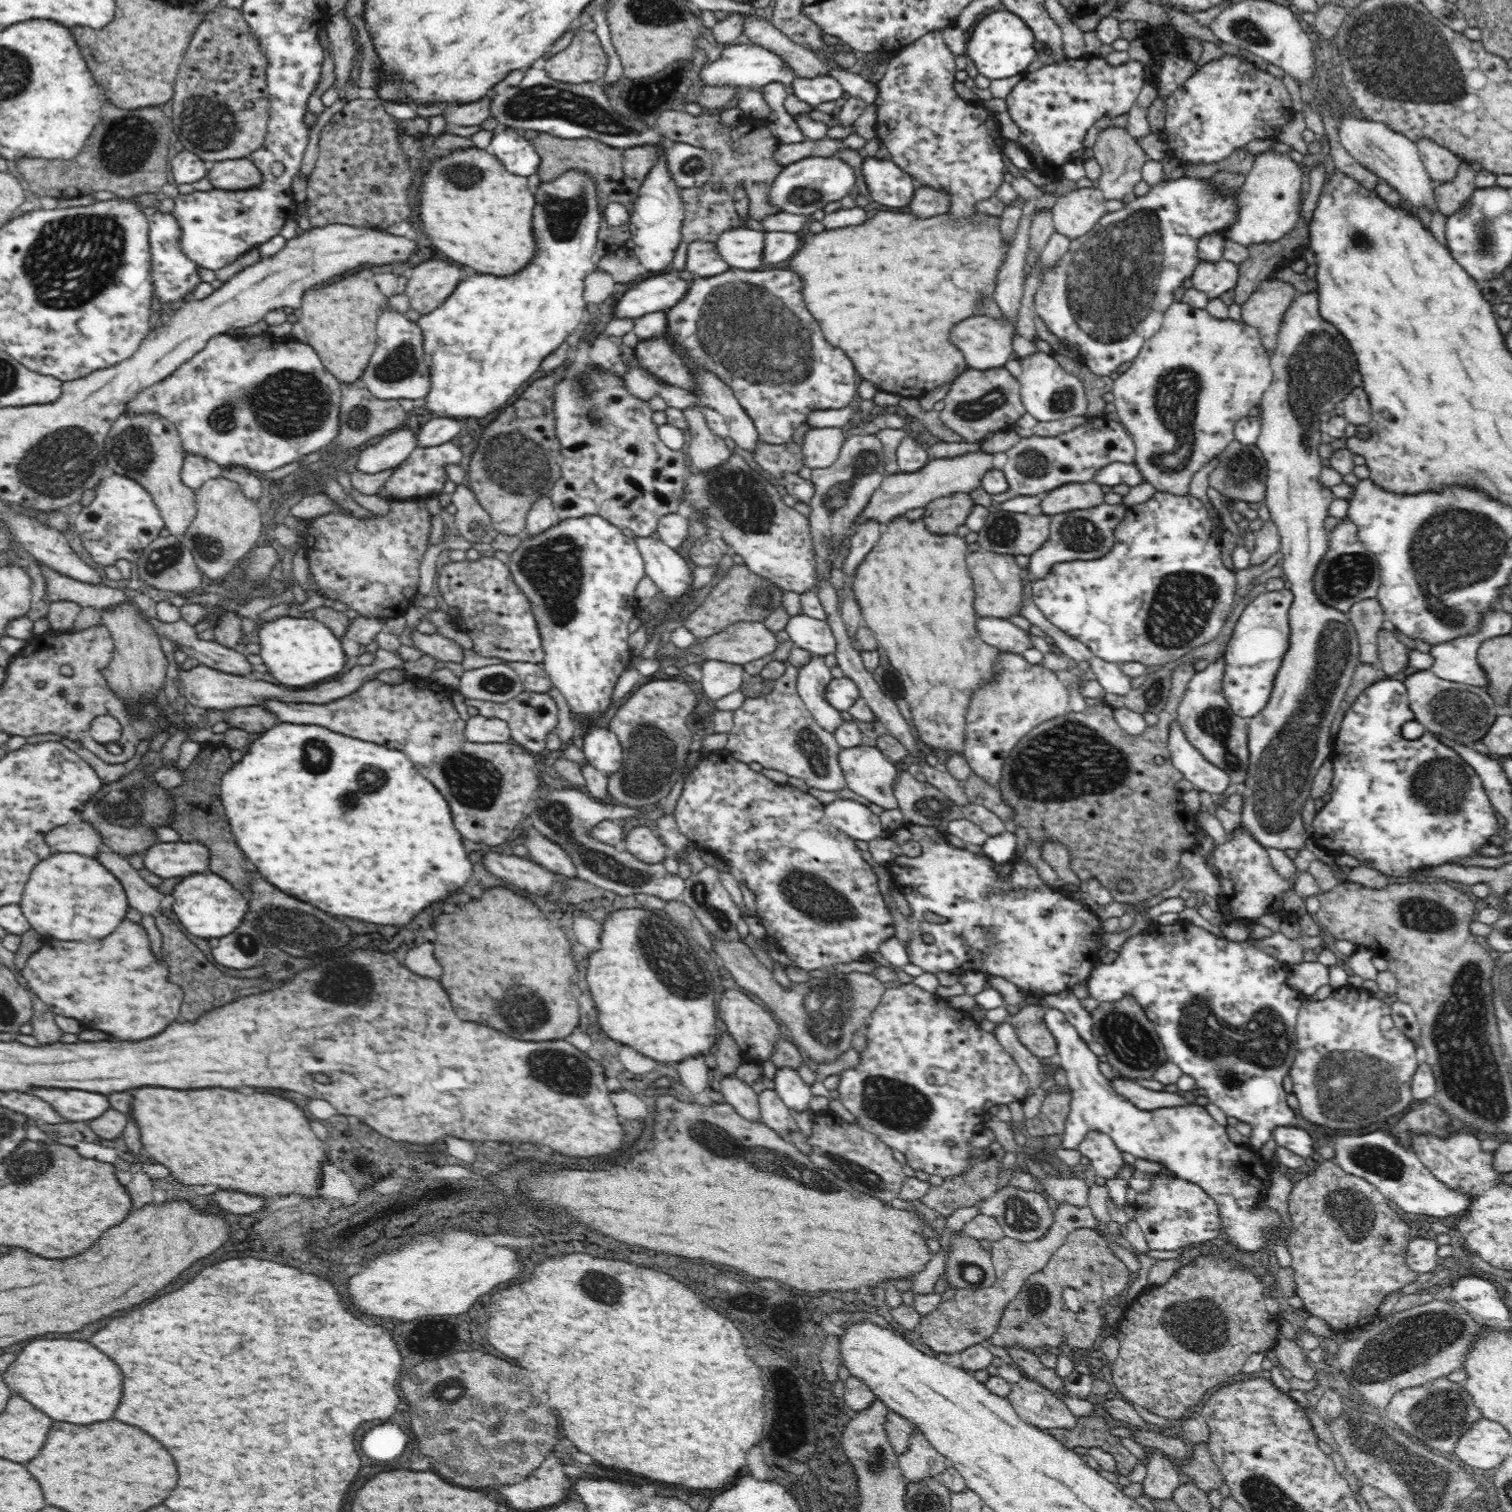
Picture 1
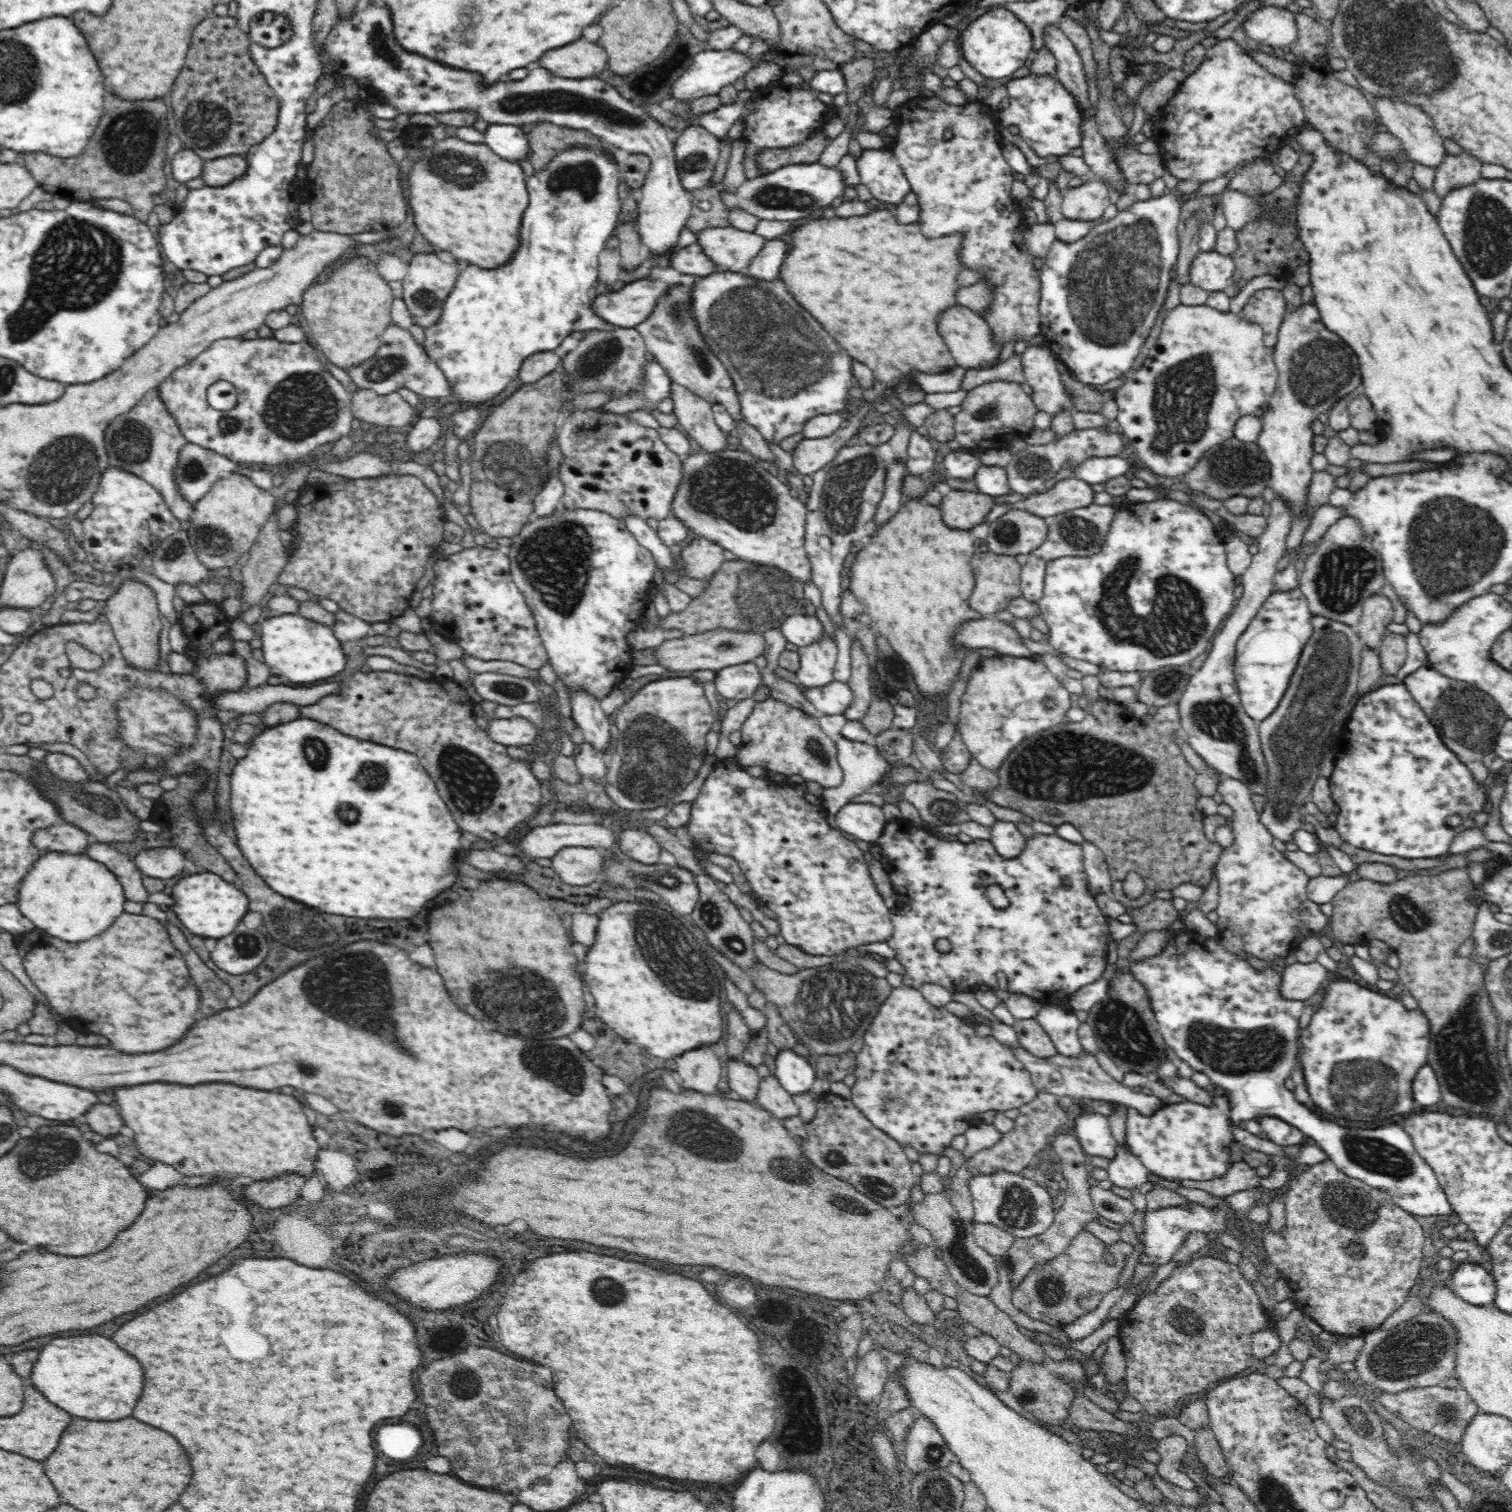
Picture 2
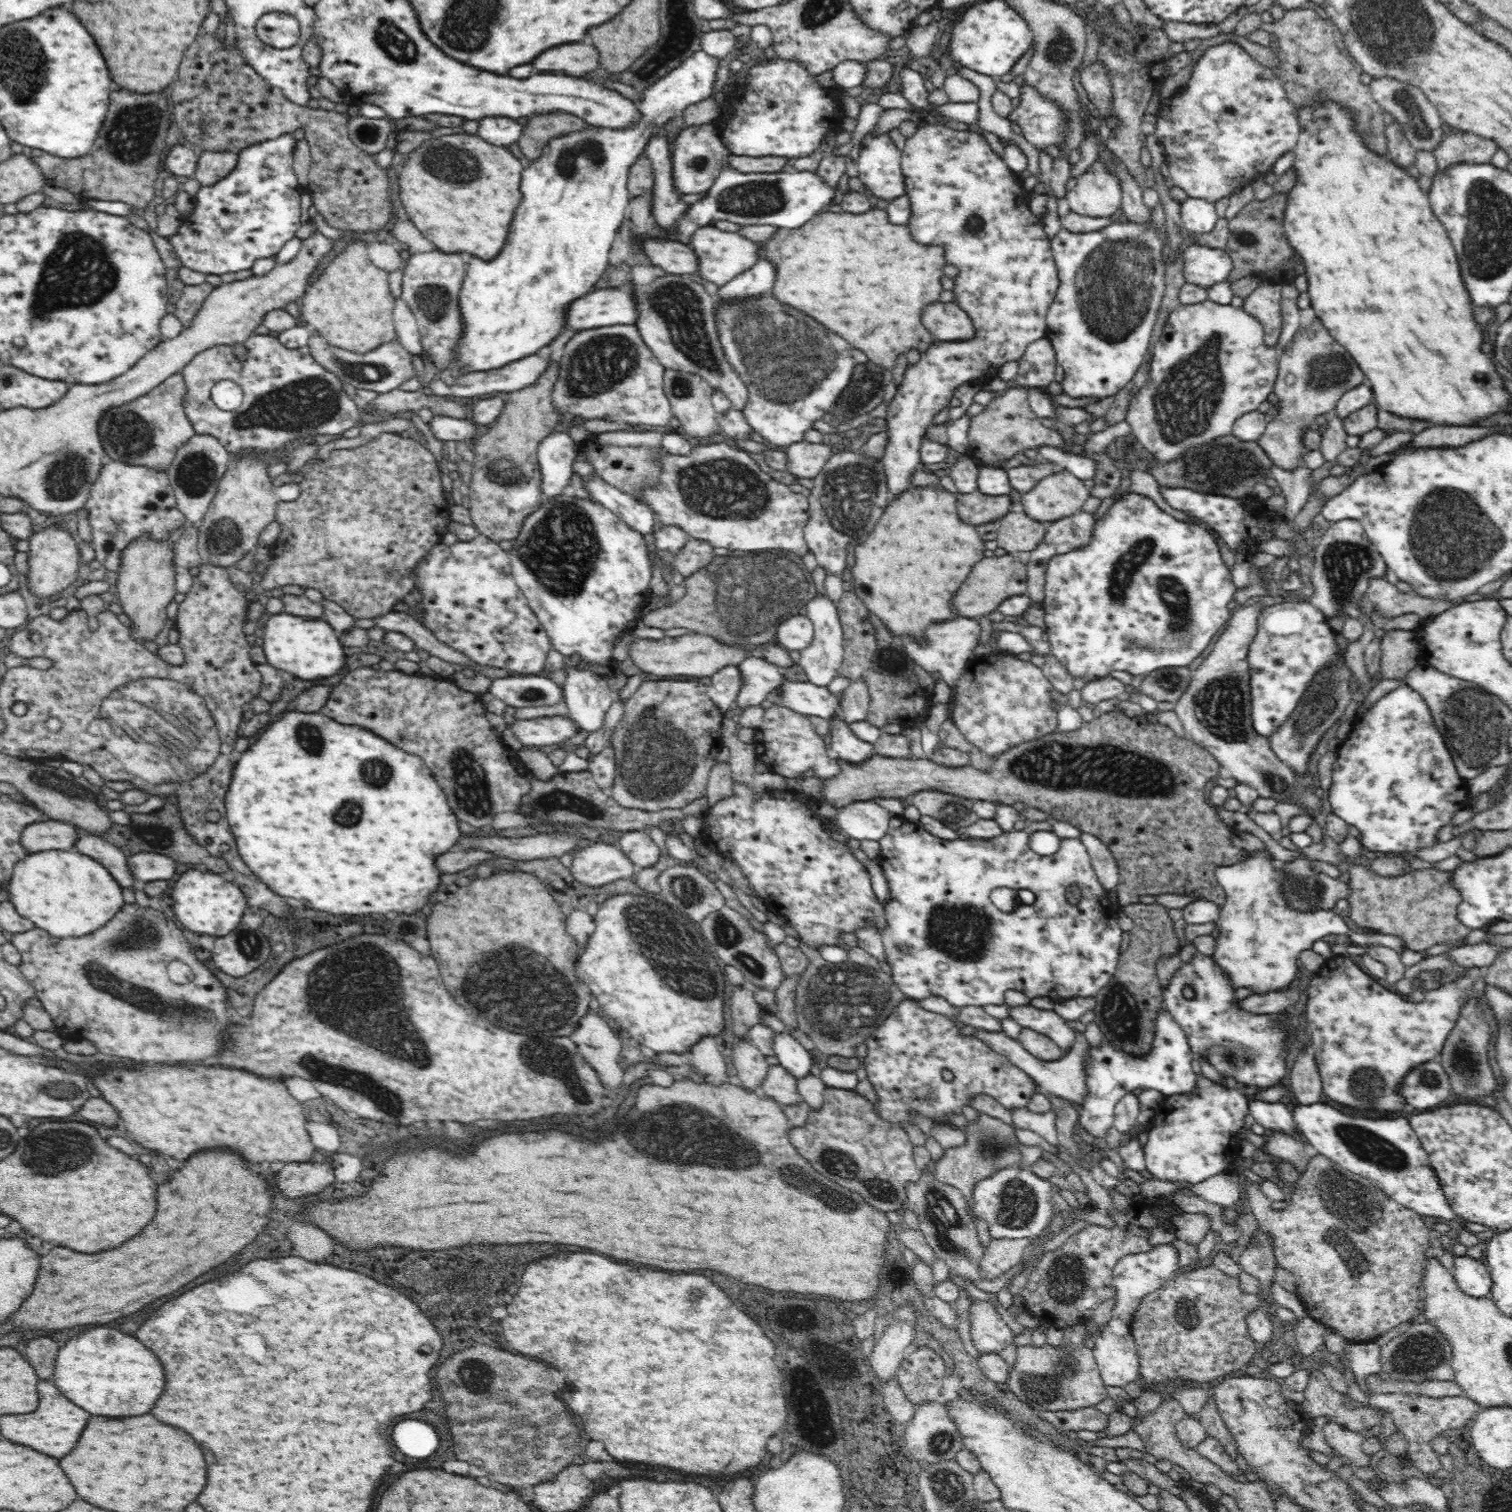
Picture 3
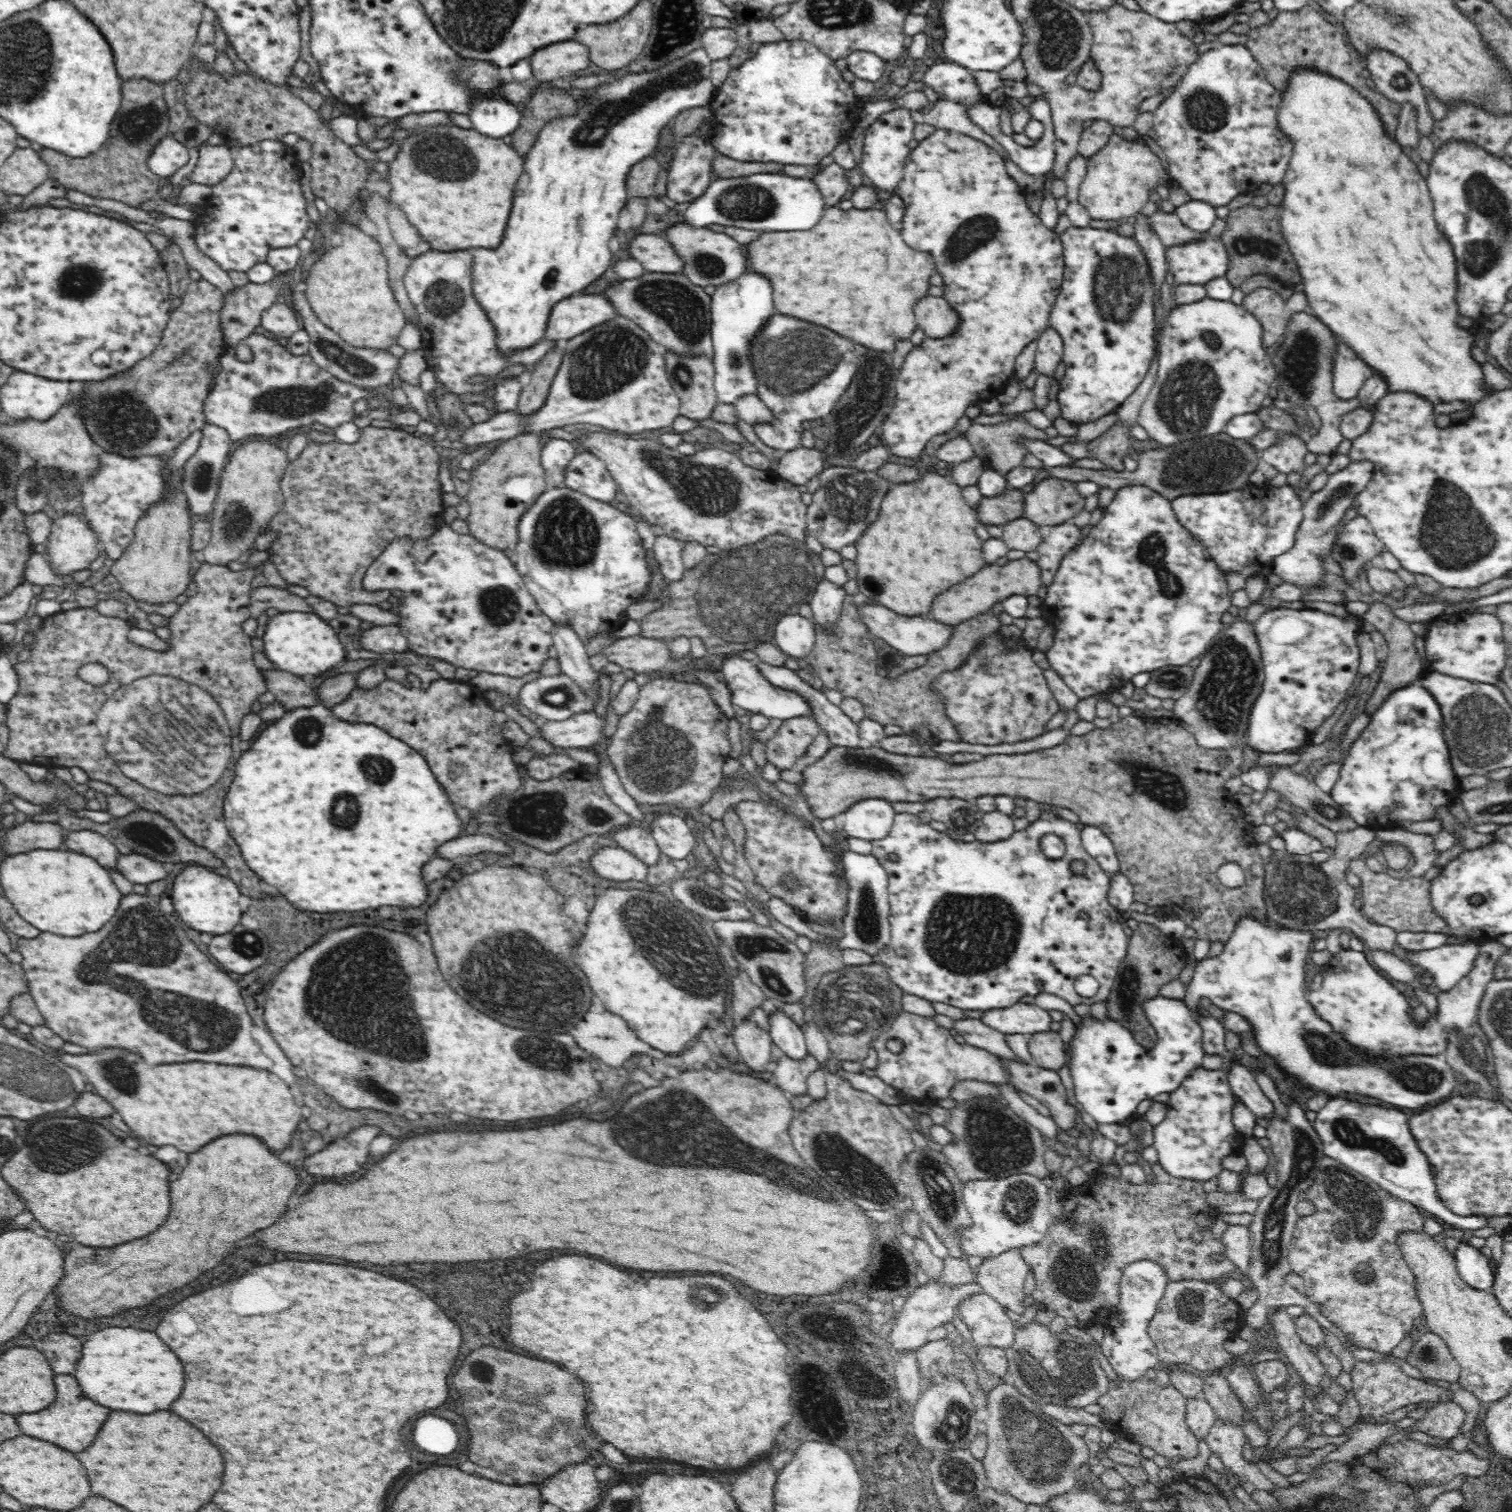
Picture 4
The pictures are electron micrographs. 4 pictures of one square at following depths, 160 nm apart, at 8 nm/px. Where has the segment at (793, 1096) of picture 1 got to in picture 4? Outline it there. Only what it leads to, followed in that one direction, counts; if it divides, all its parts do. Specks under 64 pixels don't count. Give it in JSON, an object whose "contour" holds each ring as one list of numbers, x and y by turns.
{"contour":[[778,1009,769,1015,769,1020,768,1031,773,1043,794,1060,804,1058,807,1055,806,1042,800,1025]]}

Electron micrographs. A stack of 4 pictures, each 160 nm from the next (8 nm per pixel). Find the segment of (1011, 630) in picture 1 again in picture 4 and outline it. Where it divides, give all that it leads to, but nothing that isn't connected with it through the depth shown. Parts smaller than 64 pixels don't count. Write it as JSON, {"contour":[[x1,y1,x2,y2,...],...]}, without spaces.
{"contour":[[859,600,859,618,867,626,872,634,881,638,886,644,887,649,891,651,901,652,908,656,918,656,918,654,932,654,934,651,940,650,951,637,953,626,950,624,942,624,934,621,932,618,904,618,898,614,890,614,890,610,882,610,882,606,870,605]]}

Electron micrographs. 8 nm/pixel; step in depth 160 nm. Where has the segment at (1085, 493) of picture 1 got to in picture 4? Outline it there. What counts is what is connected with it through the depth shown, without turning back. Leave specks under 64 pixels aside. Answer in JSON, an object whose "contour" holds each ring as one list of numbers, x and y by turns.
{"contour":[[1047,477,1024,492,1023,517,1030,519,1042,530,1071,521,1085,508,1085,497,1076,489,1076,483,1059,478]]}

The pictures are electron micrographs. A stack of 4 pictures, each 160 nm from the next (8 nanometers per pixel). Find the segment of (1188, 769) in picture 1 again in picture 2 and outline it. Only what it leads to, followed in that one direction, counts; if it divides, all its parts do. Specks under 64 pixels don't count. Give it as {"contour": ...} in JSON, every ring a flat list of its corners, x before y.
{"contour":[[1218,773,1215,792,1220,792,1223,802,1232,807,1230,828,1235,836,1234,842,1222,850,1222,856,1214,868,1219,890,1219,901,1215,910,1218,914,1215,939,1226,950,1241,954,1241,958,1260,958,1264,962,1278,962,1289,953,1294,953,1304,939,1315,941,1314,935,1326,928,1326,918,1329,916,1320,911,1319,904,1308,899,1306,888,1309,876,1272,845,1274,837,1267,832,1266,826,1259,822,1260,812,1254,807,1250,797,1252,793,1246,784]]}

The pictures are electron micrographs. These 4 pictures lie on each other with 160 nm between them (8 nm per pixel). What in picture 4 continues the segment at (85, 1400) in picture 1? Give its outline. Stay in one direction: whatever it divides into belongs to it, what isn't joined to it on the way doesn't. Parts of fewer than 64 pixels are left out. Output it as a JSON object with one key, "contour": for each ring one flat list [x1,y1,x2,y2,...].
{"contour":[[104,1328,92,1334,82,1348,82,1360,74,1376,84,1394,94,1402,112,1410,138,1414,166,1410,178,1398,178,1390,182,1390,182,1366,178,1366,178,1358,154,1338,154,1332,138,1328]]}

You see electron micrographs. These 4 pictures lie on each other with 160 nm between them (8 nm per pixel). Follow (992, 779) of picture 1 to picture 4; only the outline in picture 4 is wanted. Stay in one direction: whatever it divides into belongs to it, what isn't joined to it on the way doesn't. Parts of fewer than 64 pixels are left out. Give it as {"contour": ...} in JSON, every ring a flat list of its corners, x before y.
{"contour":[[997,631,980,641,984,647,971,652,958,669,950,670,934,680,934,693,942,692,941,703,945,708,945,715,954,723,961,740,970,744,1014,744,1040,736,1052,716,1059,711,1059,704,1053,691,1049,689,1043,670,1032,659,1032,649,1023,641,1018,648,1006,651,1002,635]]}

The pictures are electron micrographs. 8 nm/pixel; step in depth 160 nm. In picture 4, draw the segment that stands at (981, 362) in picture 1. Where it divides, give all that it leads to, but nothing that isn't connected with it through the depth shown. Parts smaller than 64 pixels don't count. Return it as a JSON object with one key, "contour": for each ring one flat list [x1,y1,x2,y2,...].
{"contour":[[926,296,918,306,914,306,916,322,924,328,926,336,940,339,954,335,957,332,958,314,950,308,950,303,942,296]]}

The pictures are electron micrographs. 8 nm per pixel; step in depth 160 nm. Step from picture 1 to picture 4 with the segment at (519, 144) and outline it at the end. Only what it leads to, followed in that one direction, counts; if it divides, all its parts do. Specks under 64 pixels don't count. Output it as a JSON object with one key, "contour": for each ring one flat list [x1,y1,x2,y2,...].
{"contour":[[482,102,482,106,472,106,474,114,467,114,473,129,484,136,502,138,514,133,520,126,521,113,507,102]]}

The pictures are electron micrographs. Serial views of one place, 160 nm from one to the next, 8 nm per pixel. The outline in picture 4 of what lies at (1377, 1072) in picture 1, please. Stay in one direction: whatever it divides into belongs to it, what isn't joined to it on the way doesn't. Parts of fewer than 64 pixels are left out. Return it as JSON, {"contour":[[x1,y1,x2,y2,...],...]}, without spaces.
{"contour":[[1497,940,1480,945,1480,954,1472,970,1460,978,1449,991,1438,996,1438,1018,1432,1018,1424,1028,1418,1028,1410,1018,1410,1006,1402,992,1368,962,1363,951,1341,949,1308,984,1306,1002,1320,1014,1336,1032,1350,1044,1372,1056,1437,1056,1446,1052,1448,1040,1458,1042,1458,1035,1473,1032,1479,1015,1480,1001,1486,985,1494,980,1498,959,1507,950]]}

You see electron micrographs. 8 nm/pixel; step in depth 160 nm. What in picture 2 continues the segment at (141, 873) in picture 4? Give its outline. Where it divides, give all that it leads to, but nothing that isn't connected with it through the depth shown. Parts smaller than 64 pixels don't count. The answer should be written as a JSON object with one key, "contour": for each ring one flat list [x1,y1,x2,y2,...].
{"contour":[[172,846,143,850,135,856,134,862,144,876,168,880,184,870,186,859,183,850]]}

